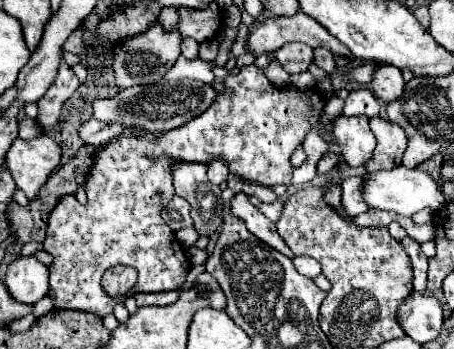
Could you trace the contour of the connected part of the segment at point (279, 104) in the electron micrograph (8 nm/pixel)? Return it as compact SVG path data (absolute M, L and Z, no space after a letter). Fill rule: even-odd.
M250 64L242 66L240 72L230 74L224 80L224 90L216 96L212 106L196 116L192 122L186 122L184 126L152 136L148 138L116 138L116 142L110 142L96 154L96 164L92 166L86 182L86 194L88 202L80 204L76 196L64 196L58 206L52 210L48 220L48 232L44 240L44 250L52 254L54 262L50 264L50 296L56 300L56 308L70 308L70 310L88 310L94 314L108 316L112 314L112 308L118 302L124 302L124 298L110 298L100 280L102 274L116 266L116 264L128 264L138 270L138 282L132 288L130 294L136 292L168 292L168 290L180 290L186 282L190 262L184 256L184 250L180 242L176 240L174 232L168 228L168 224L162 220L160 212L162 208L172 200L174 186L172 186L172 174L170 174L170 158L172 160L184 160L184 162L212 162L212 160L224 160L232 174L258 182L258 184L290 184L292 180L292 166L290 156L292 152L304 142L308 130L316 130L328 144L334 144L332 124L338 116L334 116L328 126L322 126L324 106L328 98L320 94L320 90L300 90L294 86L276 88L268 82L264 72Z

